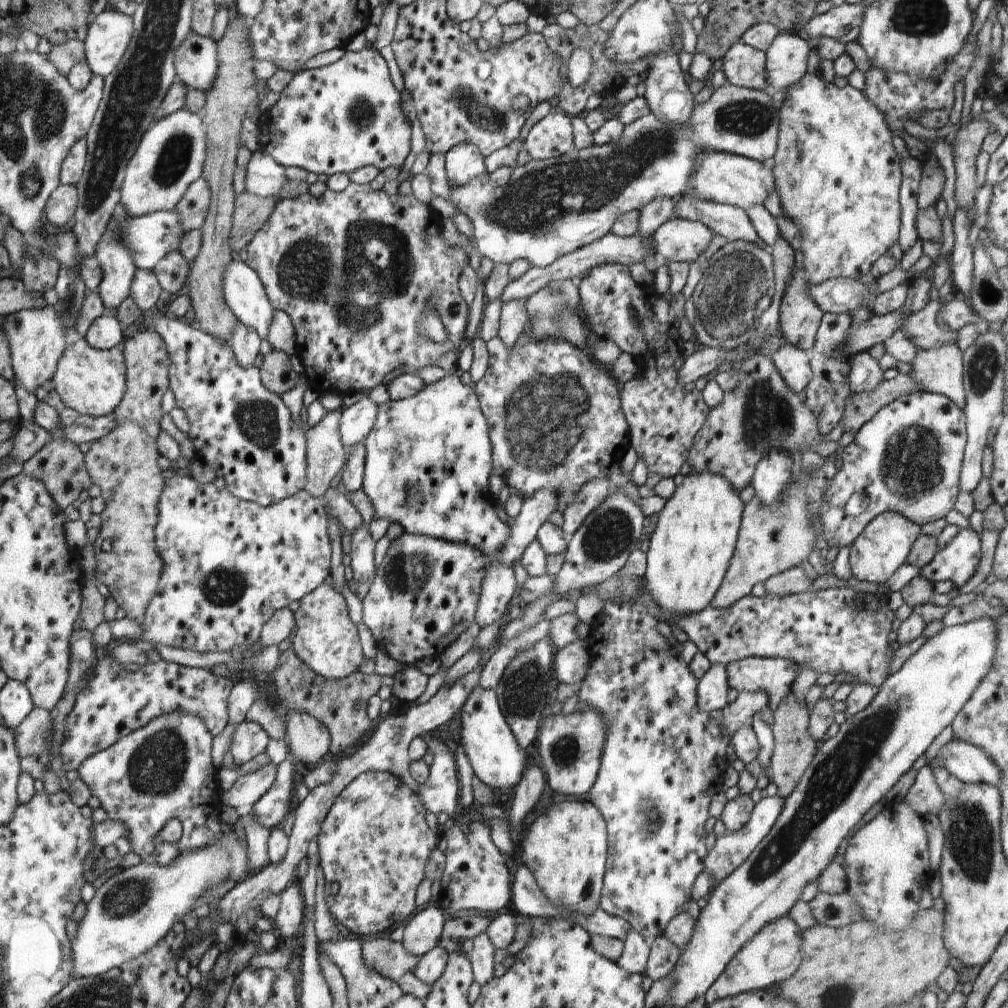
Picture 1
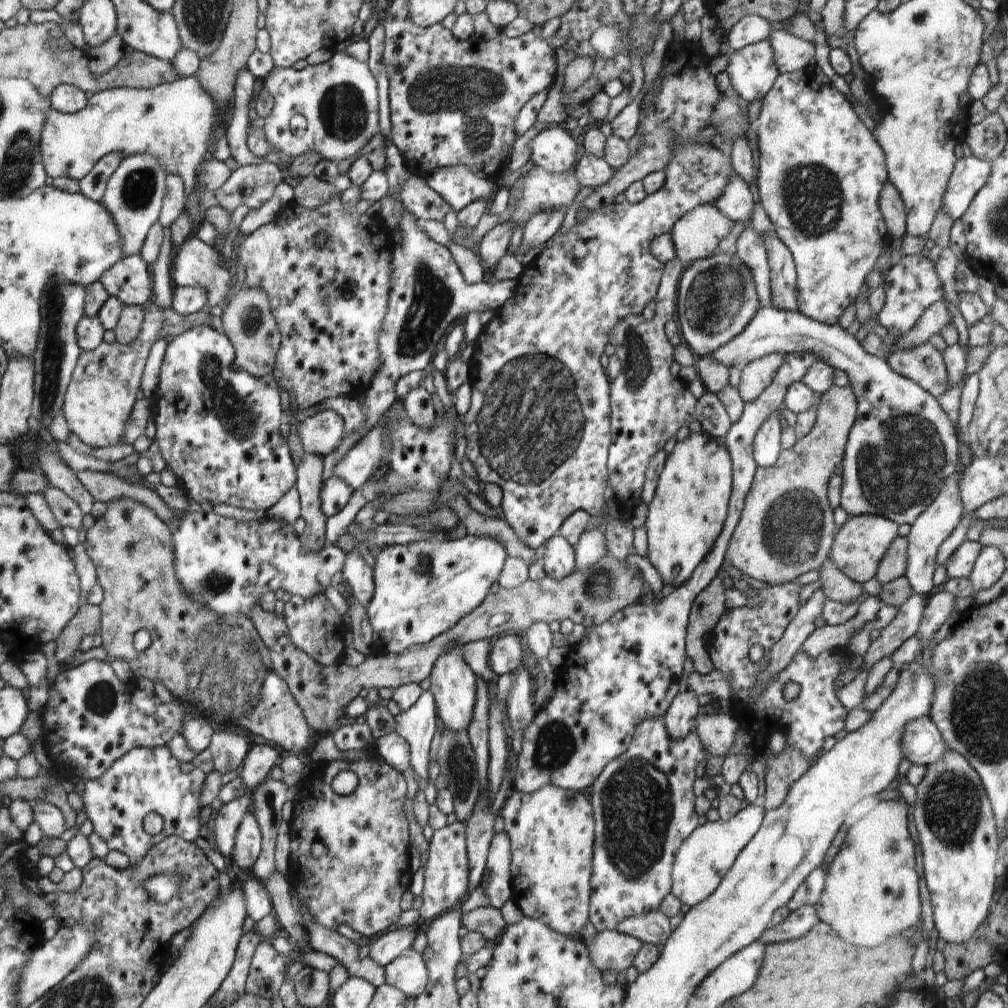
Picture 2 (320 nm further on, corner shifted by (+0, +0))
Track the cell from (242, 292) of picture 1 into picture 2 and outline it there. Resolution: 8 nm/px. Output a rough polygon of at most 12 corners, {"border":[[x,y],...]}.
{"border":[[193,235],[174,256],[176,287],[204,288],[225,307],[232,275],[221,254]]}

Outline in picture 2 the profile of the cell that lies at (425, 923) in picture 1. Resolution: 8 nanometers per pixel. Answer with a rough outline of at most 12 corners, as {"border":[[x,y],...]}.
{"border":[[416,926],[389,930],[370,942],[370,958],[388,966],[412,949]]}

